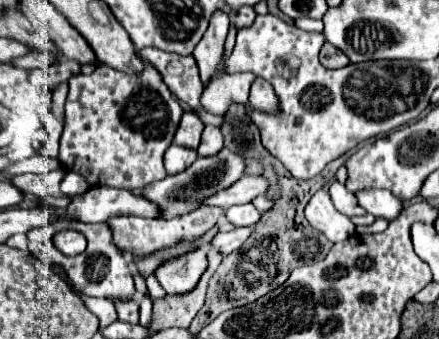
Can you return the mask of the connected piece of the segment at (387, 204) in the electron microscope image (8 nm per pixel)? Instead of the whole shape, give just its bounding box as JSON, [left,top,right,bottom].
[357,189,403,221]

